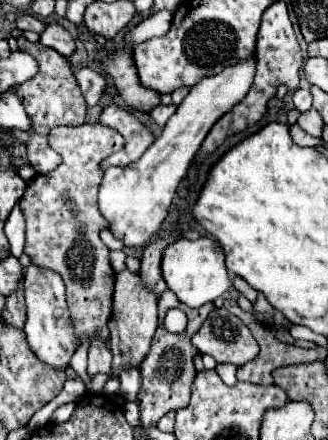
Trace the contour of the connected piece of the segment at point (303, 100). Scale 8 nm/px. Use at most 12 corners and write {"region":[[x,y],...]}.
{"region":[[297,88],[293,104],[299,112],[311,108],[309,90]]}

